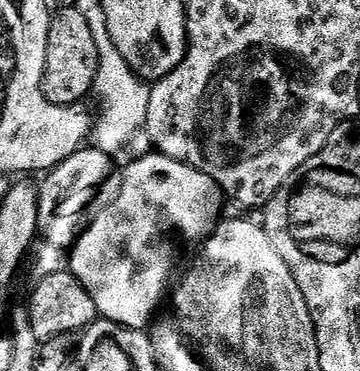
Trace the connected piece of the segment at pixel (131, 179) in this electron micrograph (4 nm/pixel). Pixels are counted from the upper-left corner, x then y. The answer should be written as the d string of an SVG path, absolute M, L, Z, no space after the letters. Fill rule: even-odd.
M153 152L123 167L118 196L114 196L105 210L98 212L98 216L70 250L72 274L78 276L82 288L90 292L90 300L94 300L97 315L105 322L113 322L131 330L144 330L157 317L156 309L164 293L166 298L173 285L172 273L176 270L180 241L203 243L221 221L220 209L224 202L224 191L209 174L185 162L167 158L165 154Z

